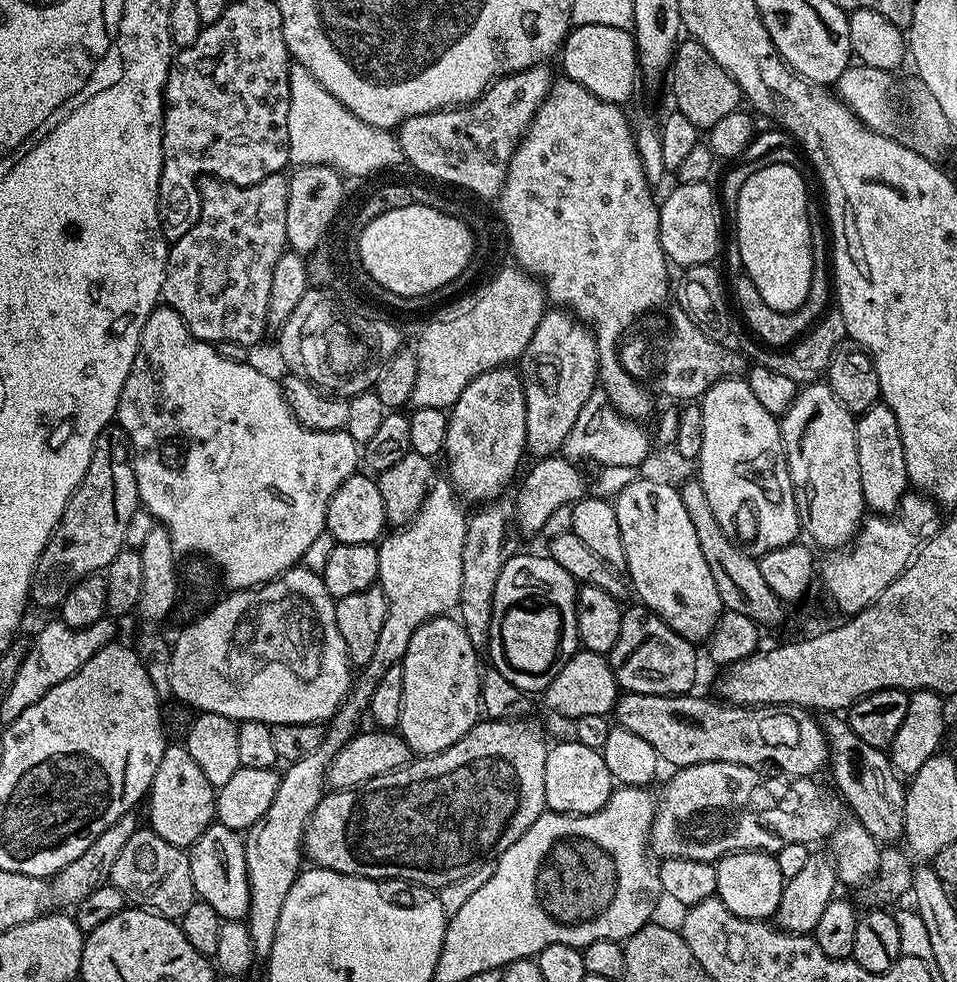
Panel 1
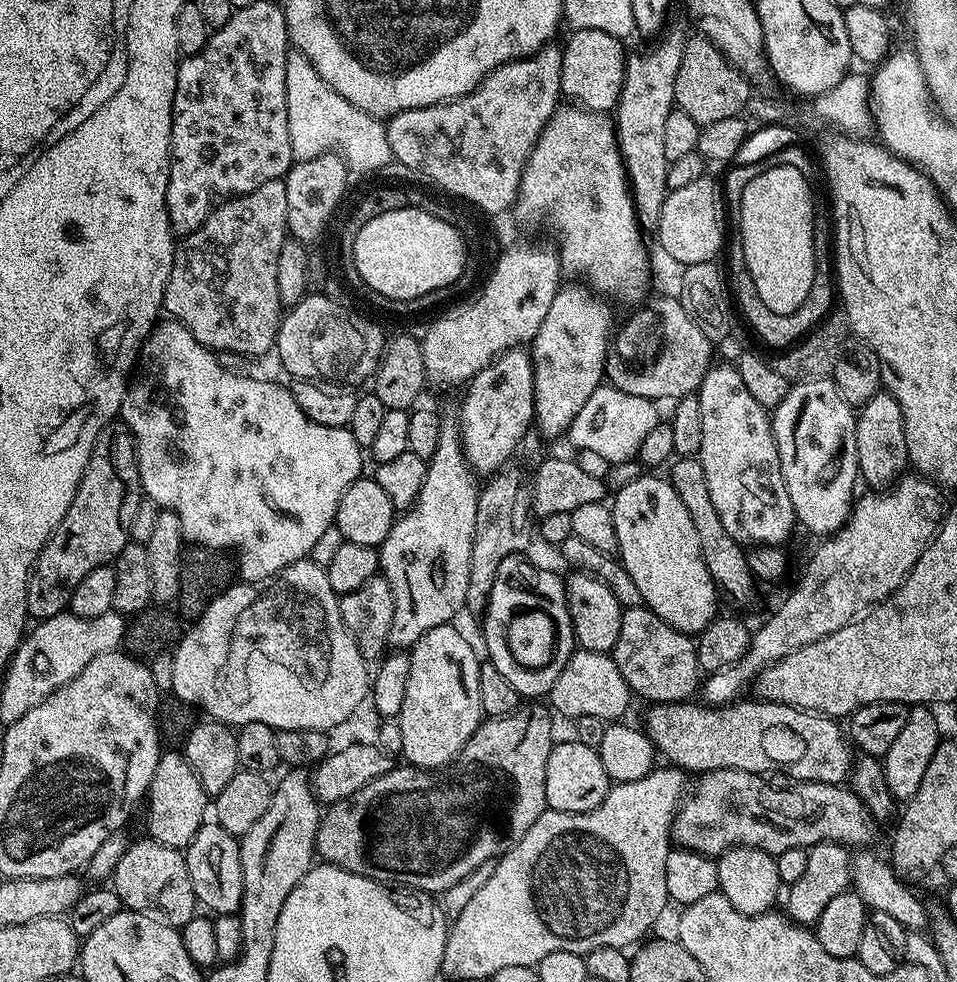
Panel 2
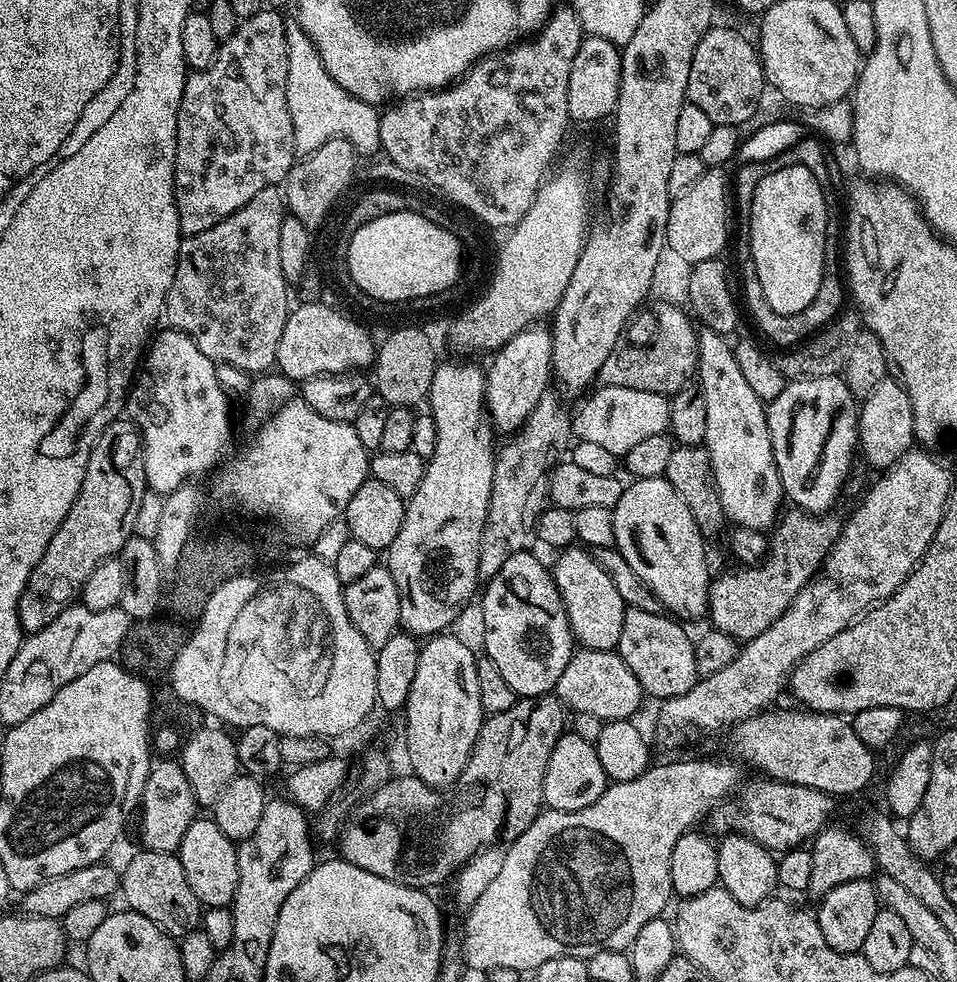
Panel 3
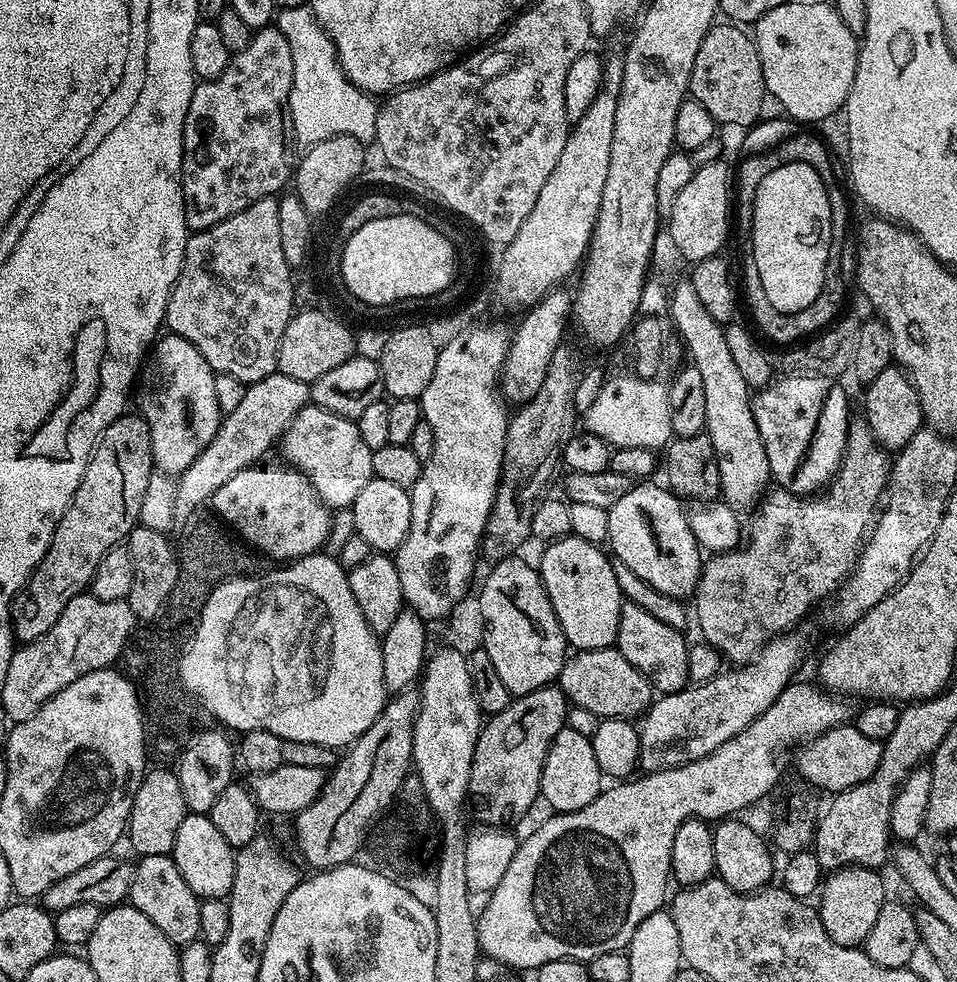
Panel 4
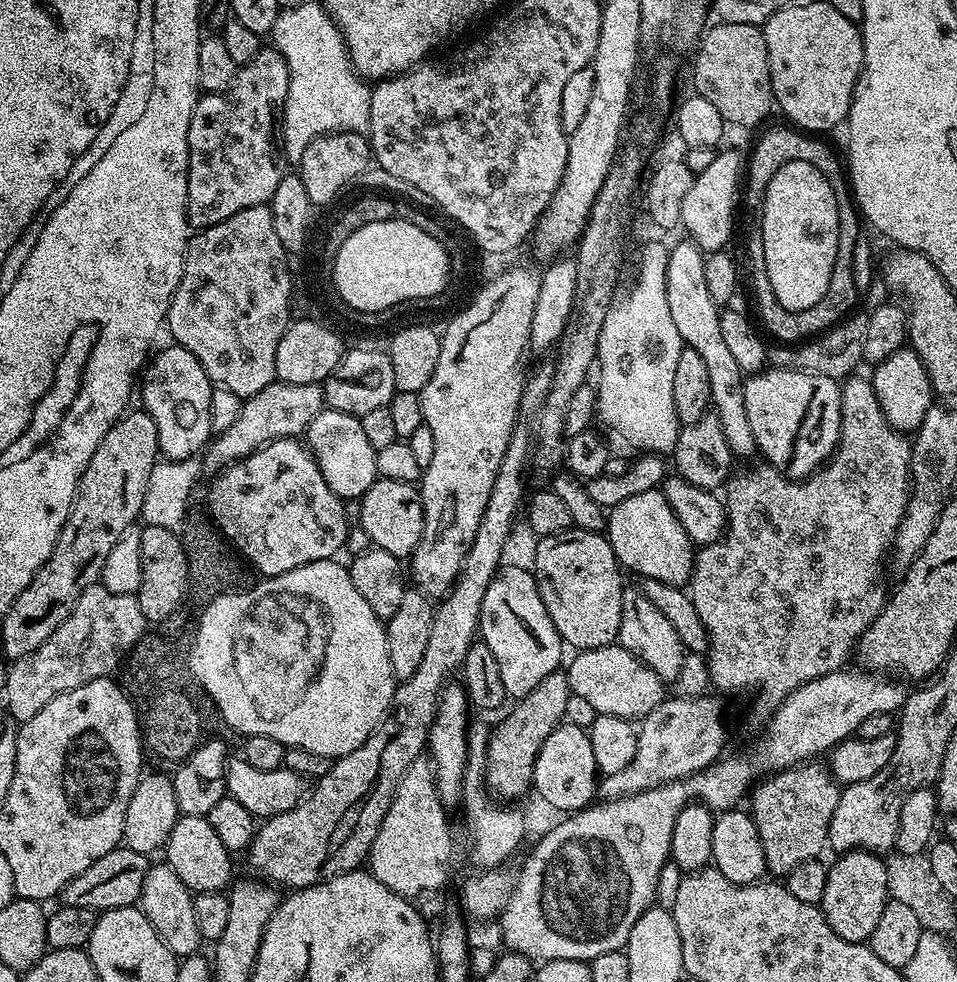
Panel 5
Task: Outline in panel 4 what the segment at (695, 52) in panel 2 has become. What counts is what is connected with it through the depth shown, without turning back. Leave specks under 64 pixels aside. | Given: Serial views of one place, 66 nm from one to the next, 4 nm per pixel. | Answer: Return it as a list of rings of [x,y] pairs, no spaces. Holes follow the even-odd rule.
[[[720,22],[702,38],[698,54],[694,54],[694,70],[690,74],[688,91],[715,118],[717,125],[737,124],[747,129],[761,119],[766,93],[762,78],[762,62],[758,58],[755,39],[743,27],[732,22]]]

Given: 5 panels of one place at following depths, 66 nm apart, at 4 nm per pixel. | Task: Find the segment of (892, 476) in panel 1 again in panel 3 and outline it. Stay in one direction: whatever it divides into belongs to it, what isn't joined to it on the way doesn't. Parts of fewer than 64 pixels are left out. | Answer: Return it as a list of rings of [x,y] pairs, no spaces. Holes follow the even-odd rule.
[[[885,378],[870,390],[868,396],[863,397],[862,403],[858,408],[858,448],[868,459],[868,464],[872,468],[887,470],[893,468],[907,452],[912,451],[916,435],[914,434],[914,410],[910,406],[910,398],[906,390],[900,385],[899,380],[895,378]]]

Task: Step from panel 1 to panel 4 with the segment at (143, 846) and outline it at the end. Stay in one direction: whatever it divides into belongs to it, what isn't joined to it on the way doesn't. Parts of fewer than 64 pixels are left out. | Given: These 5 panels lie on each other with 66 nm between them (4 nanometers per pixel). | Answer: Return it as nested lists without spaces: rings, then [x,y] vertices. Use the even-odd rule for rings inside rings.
[[[154,854],[135,861],[134,882],[128,891],[128,900],[131,907],[146,914],[146,918],[150,918],[150,922],[154,922],[154,926],[158,926],[158,930],[162,930],[172,944],[183,946],[199,937],[201,899],[194,894],[194,890],[190,890],[190,886],[186,886],[186,878],[178,874],[178,866],[171,855]]]

